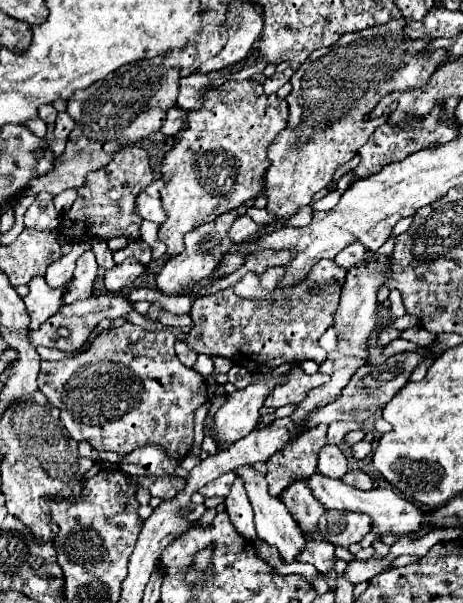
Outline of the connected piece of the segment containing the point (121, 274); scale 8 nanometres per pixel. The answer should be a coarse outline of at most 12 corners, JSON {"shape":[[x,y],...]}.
{"shape":[[133,257],[107,270],[108,291],[131,287],[146,267]]}

